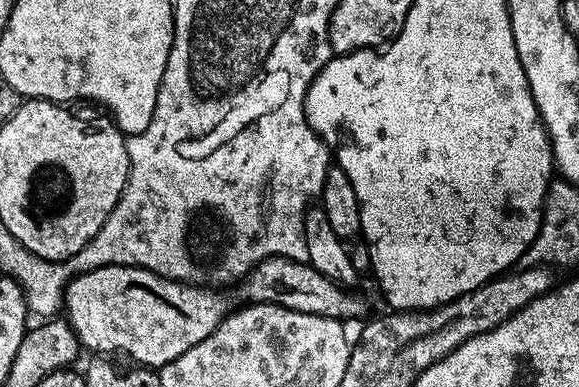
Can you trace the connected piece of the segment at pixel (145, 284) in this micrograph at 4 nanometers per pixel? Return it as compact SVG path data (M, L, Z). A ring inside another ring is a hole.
M103 265L94 271L77 274L66 289L66 319L80 341L92 355L112 355L117 349L129 357L129 362L140 367L160 370L166 363L178 359L194 343L202 343L213 333L230 312L223 292L203 285L190 285L186 281L171 281L149 269L133 265Z

